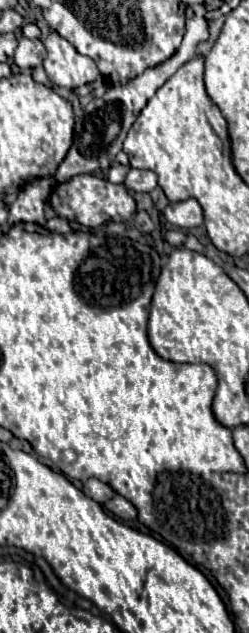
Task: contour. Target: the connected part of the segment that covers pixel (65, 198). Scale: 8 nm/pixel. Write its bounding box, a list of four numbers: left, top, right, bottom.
[49,175,135,229]

